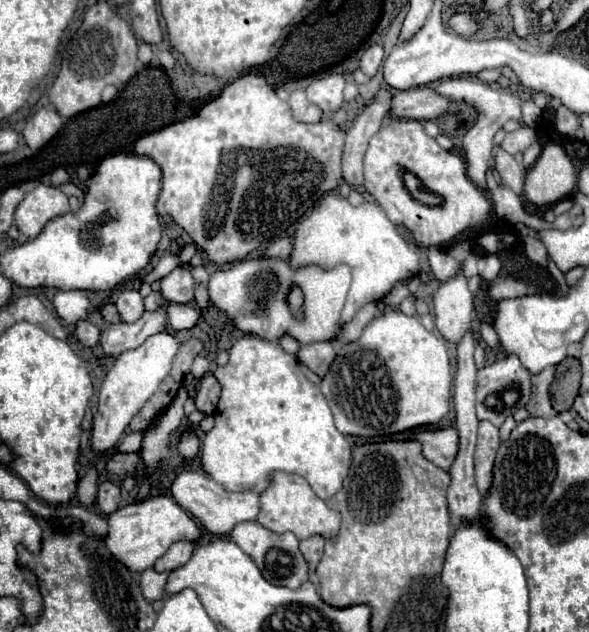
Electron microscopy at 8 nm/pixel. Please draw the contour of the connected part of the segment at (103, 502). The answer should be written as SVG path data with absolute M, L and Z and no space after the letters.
M110 481L102 483L100 489L98 489L96 503L98 503L98 507L102 509L104 515L114 513L118 509L118 503L120 503L120 487L114 485L114 483L110 483Z

